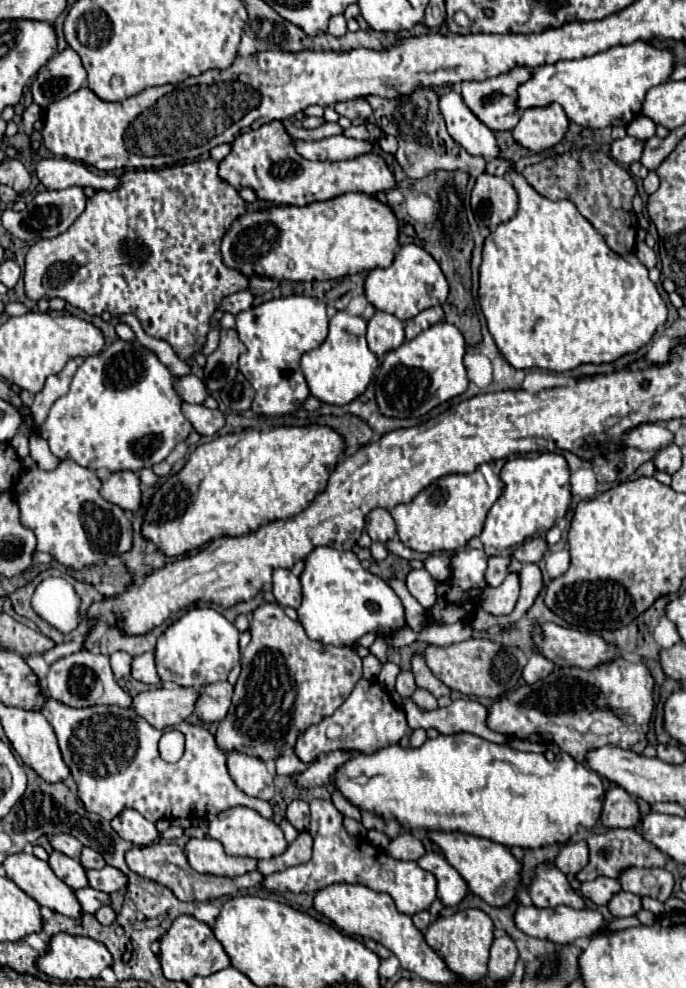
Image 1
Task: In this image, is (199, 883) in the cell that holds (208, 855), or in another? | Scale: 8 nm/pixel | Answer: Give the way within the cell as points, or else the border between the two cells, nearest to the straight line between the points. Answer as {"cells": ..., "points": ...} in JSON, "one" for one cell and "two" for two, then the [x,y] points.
{"cells":"two","points":[[183,845],[188,862],[196,872],[235,878],[257,871]]}

